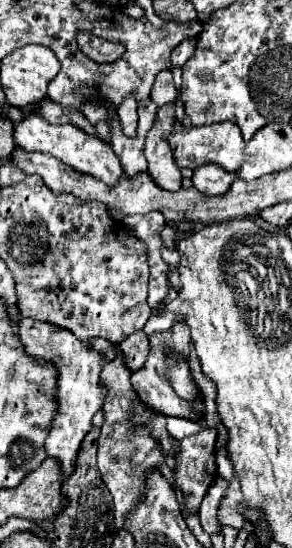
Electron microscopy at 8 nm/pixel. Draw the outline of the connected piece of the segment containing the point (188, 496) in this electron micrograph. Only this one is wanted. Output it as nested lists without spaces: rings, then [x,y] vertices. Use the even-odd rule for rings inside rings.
[[[210,428],[180,440],[182,450],[176,454],[174,486],[182,490],[190,514],[198,512],[206,490],[216,478],[216,436],[218,432]]]

